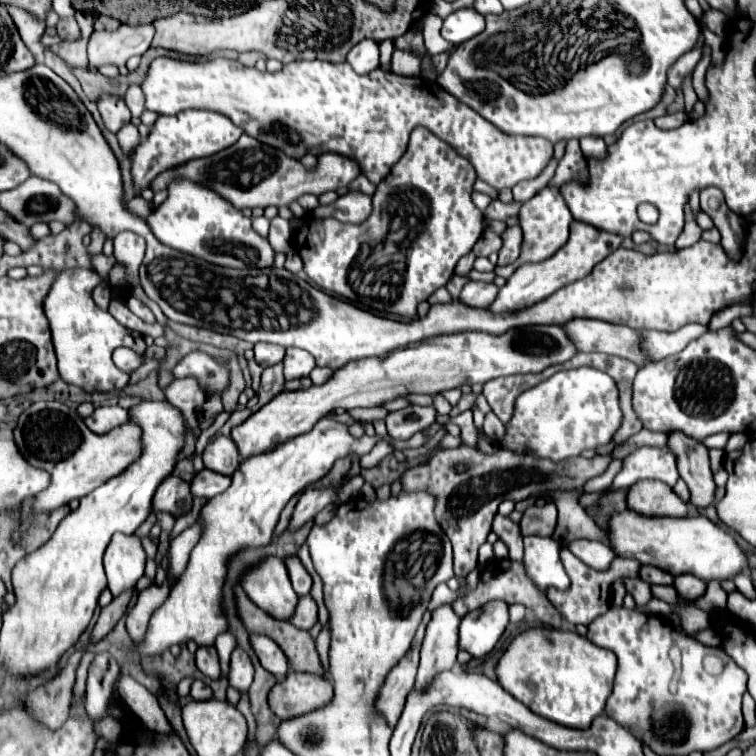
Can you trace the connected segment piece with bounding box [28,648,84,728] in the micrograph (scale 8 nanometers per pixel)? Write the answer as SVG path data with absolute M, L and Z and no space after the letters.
M84 648L74 652L58 676L54 676L50 682L36 688L36 694L30 694L28 706L32 706L36 718L48 724L48 728L60 728L62 722L70 716L76 668L82 660L82 654Z

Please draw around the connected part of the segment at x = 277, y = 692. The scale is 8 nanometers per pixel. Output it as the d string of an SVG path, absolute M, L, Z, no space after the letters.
M288 672L288 676L270 690L268 702L280 720L290 720L330 704L332 696L334 688L330 680L308 672Z

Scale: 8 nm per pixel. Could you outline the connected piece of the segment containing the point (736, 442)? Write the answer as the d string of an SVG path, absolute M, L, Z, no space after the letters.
M744 432L732 434L725 447L725 452L729 453L735 450L741 450L748 441L749 436Z

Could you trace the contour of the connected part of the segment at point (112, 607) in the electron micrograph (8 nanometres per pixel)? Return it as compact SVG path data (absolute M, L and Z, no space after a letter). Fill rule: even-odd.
M124 592L112 600L112 604L103 607L100 612L100 618L90 634L90 642L100 642L110 630L114 628L117 622L126 613L128 600L132 597L132 592Z

